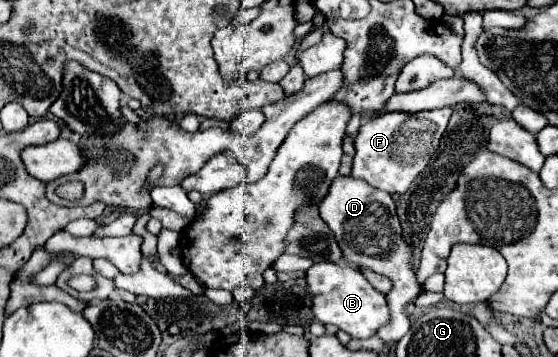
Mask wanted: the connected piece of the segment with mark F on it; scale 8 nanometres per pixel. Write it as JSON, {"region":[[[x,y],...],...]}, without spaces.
{"region":[[[444,107],[436,111],[420,111],[414,115],[384,113],[382,117],[366,121],[354,139],[356,155],[352,175],[386,193],[406,193],[410,183],[424,171],[430,157],[438,149],[450,115],[452,109]]]}

